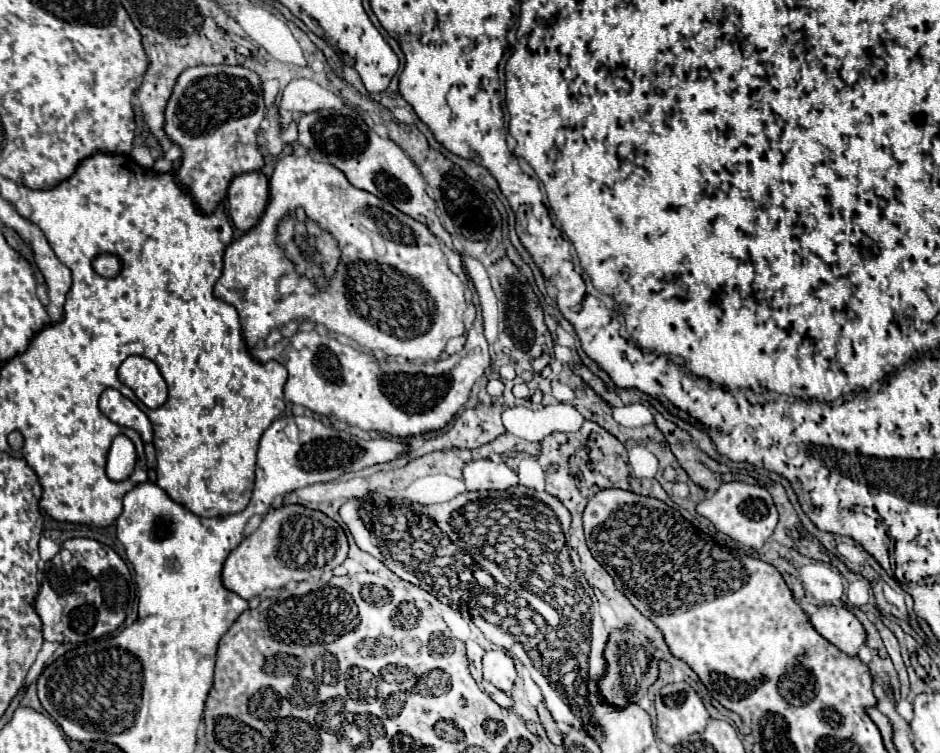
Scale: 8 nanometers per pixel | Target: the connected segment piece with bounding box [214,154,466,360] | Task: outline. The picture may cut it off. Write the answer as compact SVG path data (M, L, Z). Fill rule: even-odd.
M288 154L288 156L282 156L282 158L278 160L278 164L276 164L276 168L274 168L274 174L272 174L272 178L270 178L270 202L268 202L268 206L266 206L266 210L264 210L260 222L258 222L250 232L246 232L242 238L238 238L236 242L232 242L232 244L226 248L226 254L224 254L224 272L222 272L220 280L218 280L216 286L214 286L214 296L216 296L218 300L224 300L224 302L232 304L232 306L238 310L238 314L240 314L240 324L242 324L242 336L244 336L244 340L246 340L246 344L248 344L250 350L252 350L260 340L264 340L274 328L286 326L288 322L292 322L292 320L298 318L298 320L310 320L312 324L326 324L328 332L332 332L332 334L344 334L344 336L348 336L350 340L354 340L354 342L356 342L358 346L362 346L362 348L380 350L380 352L384 352L384 354L402 356L402 358L406 358L406 360L436 360L436 358L440 358L440 354L444 352L446 342L448 342L452 336L462 336L462 334L464 334L464 322L462 322L462 314L464 314L464 310L466 310L464 294L466 294L466 286L464 286L464 284L460 282L460 278L448 268L446 256L444 256L444 252L442 252L442 248L440 248L440 240L438 240L424 224L420 224L420 222L412 220L410 216L402 214L402 212L400 212L398 208L394 208L390 202L382 202L382 200L376 198L374 194L370 194L370 192L366 192L366 190L358 190L356 186L352 186L352 184L348 182L348 178L346 178L338 168L334 168L332 164L326 164L326 162L314 162L314 160L310 158L310 154L304 154L304 156ZM294 208L304 208L306 214L308 214L322 230L332 232L332 236L334 236L334 238L338 240L338 244L340 244L342 264L338 266L338 276L330 282L328 290L324 290L324 292L314 290L316 286L314 286L308 278L300 278L300 276L294 272L292 262L284 258L284 252L278 248L278 244L276 244L276 240L274 240L274 238L276 238L276 226L278 226L280 218L282 218L284 214L288 214L290 210L294 210Z

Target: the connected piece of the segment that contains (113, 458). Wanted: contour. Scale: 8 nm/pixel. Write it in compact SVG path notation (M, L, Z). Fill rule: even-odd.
M124 434L116 436L112 442L112 448L108 452L106 474L110 480L126 480L134 472L136 464L136 448L130 438Z

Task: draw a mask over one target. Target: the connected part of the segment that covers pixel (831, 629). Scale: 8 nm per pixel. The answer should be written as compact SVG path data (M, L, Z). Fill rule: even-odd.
M824 604L814 614L808 614L808 620L820 636L824 636L830 644L840 648L848 656L856 656L860 646L866 644L862 624L852 612L842 606Z

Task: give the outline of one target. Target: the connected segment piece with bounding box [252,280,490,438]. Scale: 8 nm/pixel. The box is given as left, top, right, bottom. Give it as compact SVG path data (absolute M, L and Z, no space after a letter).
M468 280L468 288L472 290L472 302L476 306L476 320L472 330L466 334L466 344L458 354L448 356L446 360L438 360L432 364L398 364L380 360L372 354L358 352L352 346L338 342L332 336L320 336L316 330L312 332L298 332L292 338L284 338L274 348L254 348L252 358L258 362L276 360L286 366L288 370L288 384L286 384L286 400L292 404L302 404L304 408L312 410L320 416L334 416L348 426L358 426L366 432L384 432L394 438L410 438L416 434L426 434L434 430L442 430L448 422L458 414L458 410L468 402L474 382L490 368L490 352L488 342L482 330L482 310L478 302L478 294L474 292L472 282Z

